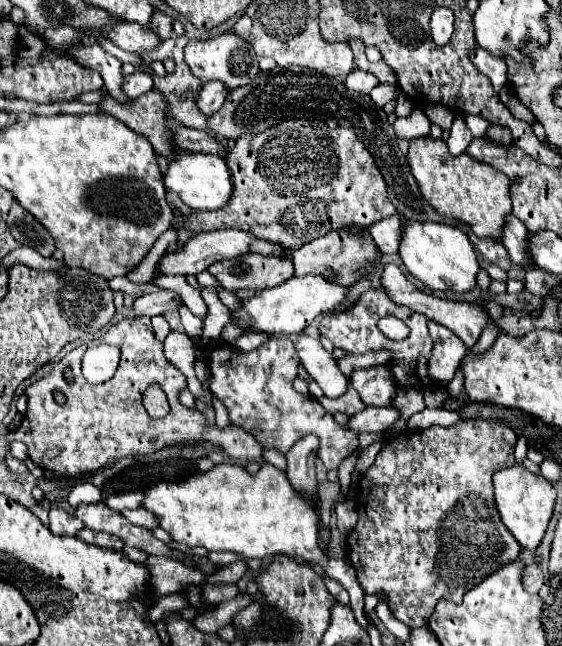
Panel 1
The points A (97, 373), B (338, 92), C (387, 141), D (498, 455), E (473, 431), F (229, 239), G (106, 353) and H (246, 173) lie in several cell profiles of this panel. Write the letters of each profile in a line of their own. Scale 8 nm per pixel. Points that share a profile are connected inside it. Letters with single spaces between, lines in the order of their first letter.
A G
B C
D E
F
H

